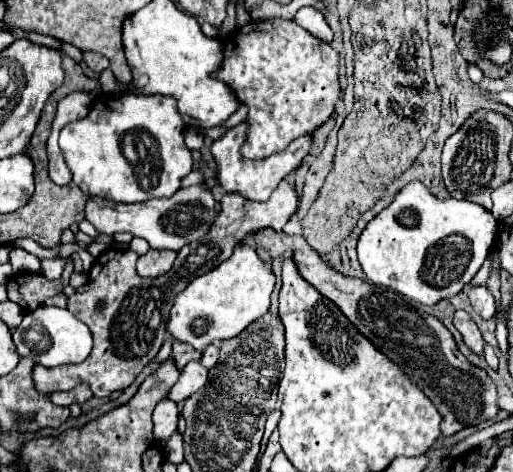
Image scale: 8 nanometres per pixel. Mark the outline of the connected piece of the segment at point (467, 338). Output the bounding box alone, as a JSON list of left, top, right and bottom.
[454,310,484,354]

